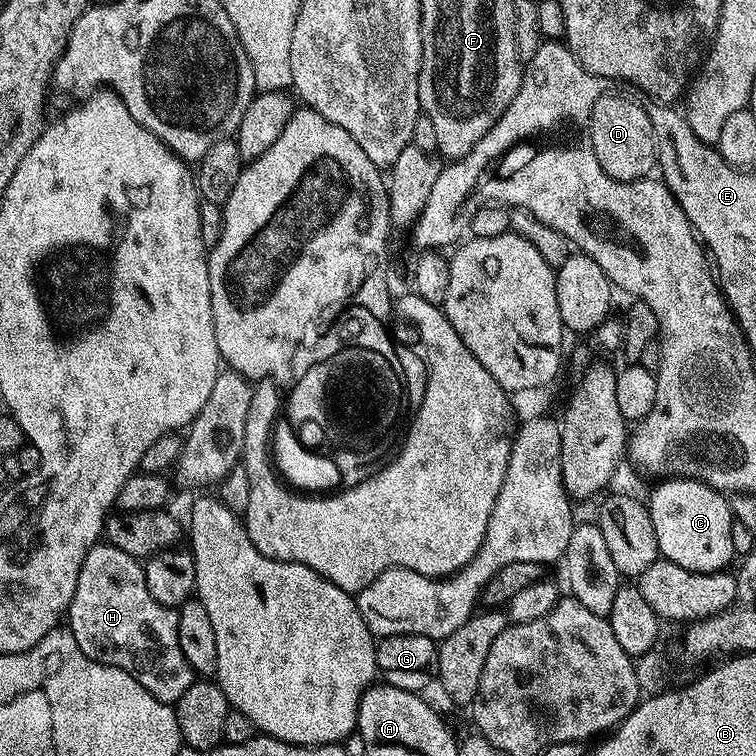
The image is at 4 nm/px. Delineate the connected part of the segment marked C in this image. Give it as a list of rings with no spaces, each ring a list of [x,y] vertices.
[[[664,478],[659,481],[660,484],[652,492],[652,497],[647,497],[646,503],[648,513],[654,522],[654,534],[658,538],[658,546],[660,547],[660,556],[665,560],[674,562],[678,566],[682,566],[691,572],[723,572],[729,567],[728,563],[734,560],[734,542],[732,541],[732,526],[734,517],[732,515],[732,505],[729,497],[723,492],[717,492],[715,488],[711,488],[708,484],[703,484],[700,480],[682,480],[679,478]]]

